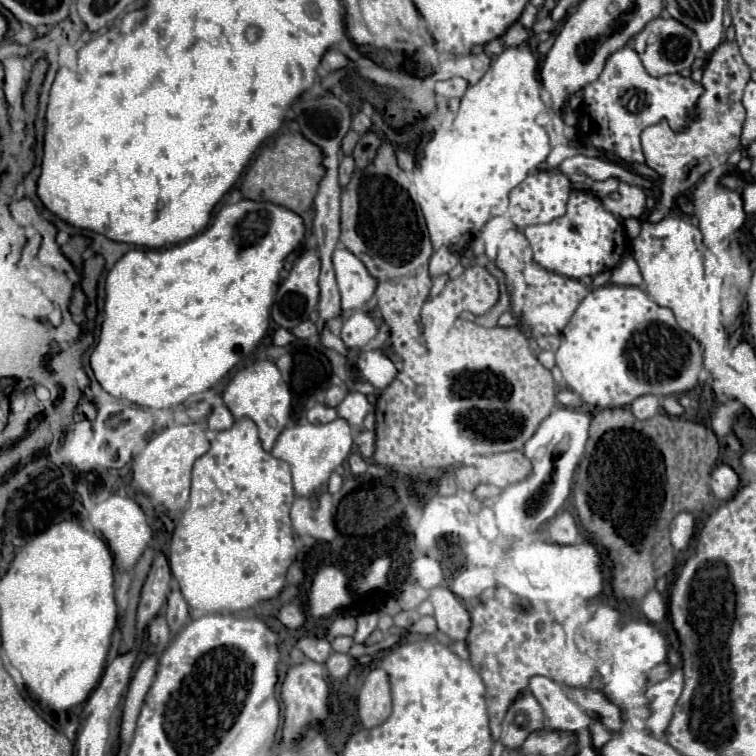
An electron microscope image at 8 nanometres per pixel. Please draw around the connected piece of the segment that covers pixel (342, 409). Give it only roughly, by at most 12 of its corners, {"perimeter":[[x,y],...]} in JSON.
{"perimeter":[[352,392],[336,408],[354,430],[372,404],[360,392]]}

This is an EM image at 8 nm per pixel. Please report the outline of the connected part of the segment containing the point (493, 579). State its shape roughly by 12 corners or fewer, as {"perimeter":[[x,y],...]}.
{"perimeter":[[490,568],[460,572],[450,590],[470,600],[500,578]]}

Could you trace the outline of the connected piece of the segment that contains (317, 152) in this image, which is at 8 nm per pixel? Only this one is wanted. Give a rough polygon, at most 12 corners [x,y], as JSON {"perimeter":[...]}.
{"perimeter":[[300,132],[260,150],[244,198],[280,204],[310,228],[326,174]]}

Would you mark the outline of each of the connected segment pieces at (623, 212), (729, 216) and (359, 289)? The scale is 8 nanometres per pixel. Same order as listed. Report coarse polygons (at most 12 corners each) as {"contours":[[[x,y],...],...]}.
{"contours":[[[620,184],[620,200],[600,198],[620,220],[646,212],[642,188]],[[718,190],[698,210],[706,246],[740,230],[736,190]],[[342,246],[332,262],[344,312],[362,308],[378,280]]]}

